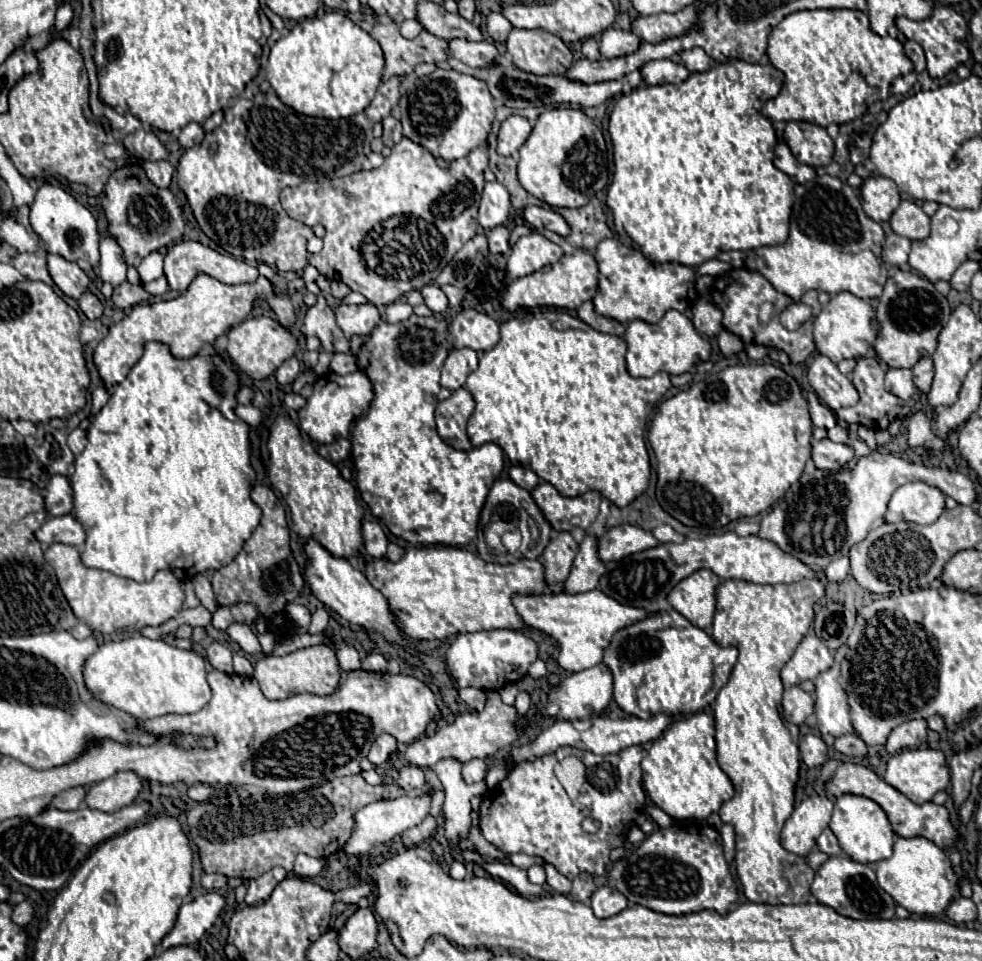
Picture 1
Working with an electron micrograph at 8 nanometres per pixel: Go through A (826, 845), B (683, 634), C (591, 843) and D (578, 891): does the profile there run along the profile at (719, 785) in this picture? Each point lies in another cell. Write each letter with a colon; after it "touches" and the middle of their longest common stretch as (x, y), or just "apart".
A: apart
B: touches (690, 713)
C: touches (641, 775)
D: apart

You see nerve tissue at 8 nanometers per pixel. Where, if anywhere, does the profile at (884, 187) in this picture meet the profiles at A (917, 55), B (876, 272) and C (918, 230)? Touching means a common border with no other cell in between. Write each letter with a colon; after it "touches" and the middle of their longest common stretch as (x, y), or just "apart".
A: apart
B: touches (864, 210)
C: touches (894, 210)

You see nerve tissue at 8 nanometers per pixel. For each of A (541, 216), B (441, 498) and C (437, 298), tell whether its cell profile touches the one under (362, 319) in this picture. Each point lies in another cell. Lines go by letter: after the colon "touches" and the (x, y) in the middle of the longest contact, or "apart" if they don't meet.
A: apart
B: touches (374, 328)
C: apart

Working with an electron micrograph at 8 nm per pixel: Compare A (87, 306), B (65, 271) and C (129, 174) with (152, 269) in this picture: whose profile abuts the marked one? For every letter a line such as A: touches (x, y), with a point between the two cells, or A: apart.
A: apart
B: apart
C: touches (150, 253)

